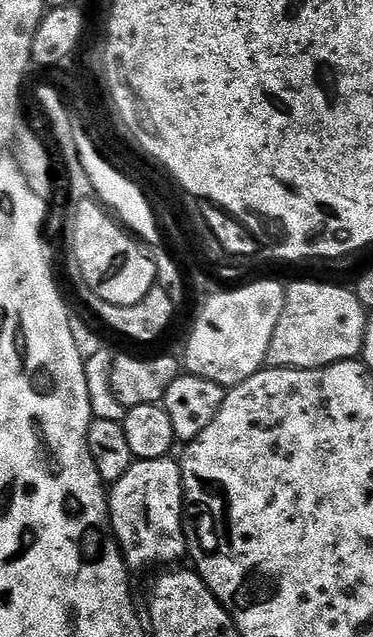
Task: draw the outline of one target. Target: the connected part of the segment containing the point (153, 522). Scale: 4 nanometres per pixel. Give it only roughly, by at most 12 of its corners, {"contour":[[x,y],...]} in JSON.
{"contour":[[131,462],[109,488],[131,572],[187,558],[182,469]]}

